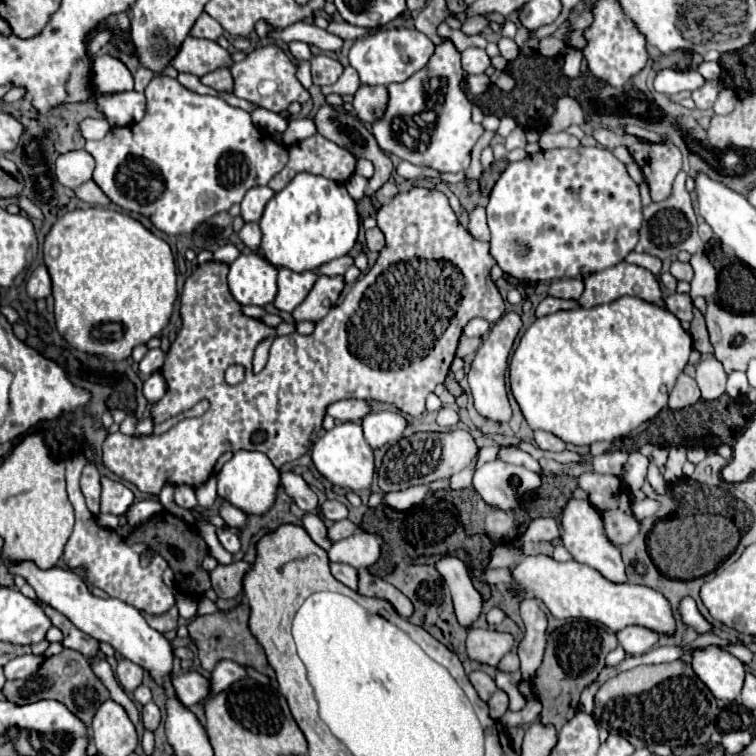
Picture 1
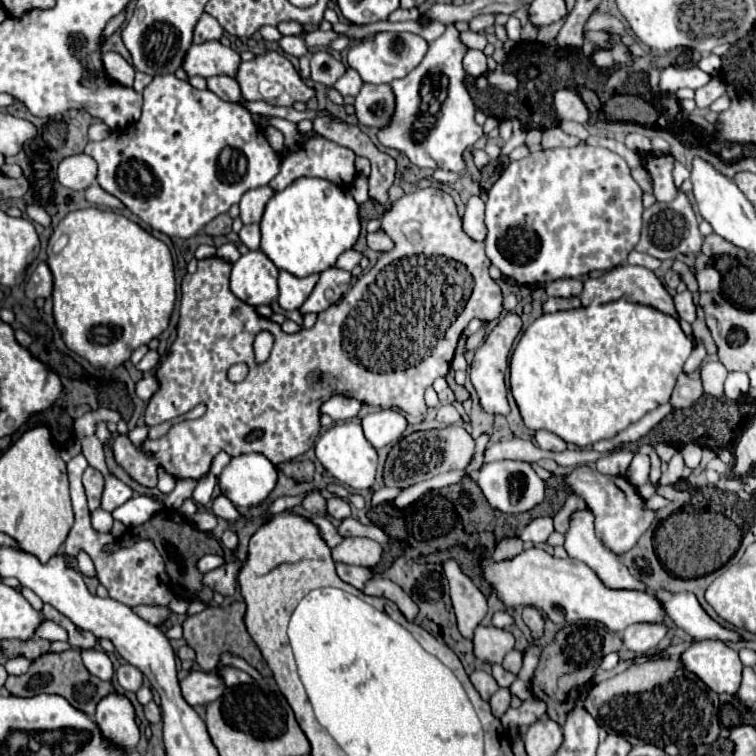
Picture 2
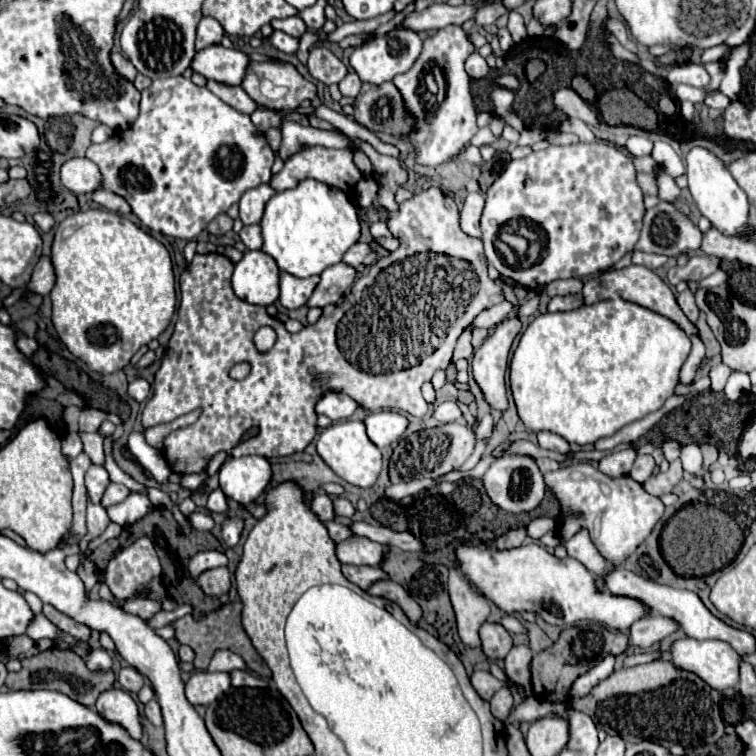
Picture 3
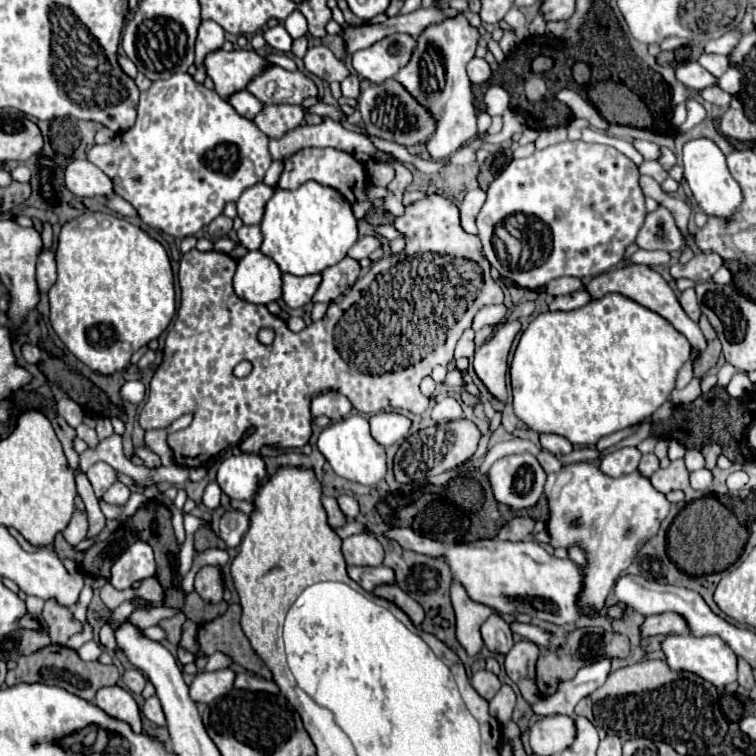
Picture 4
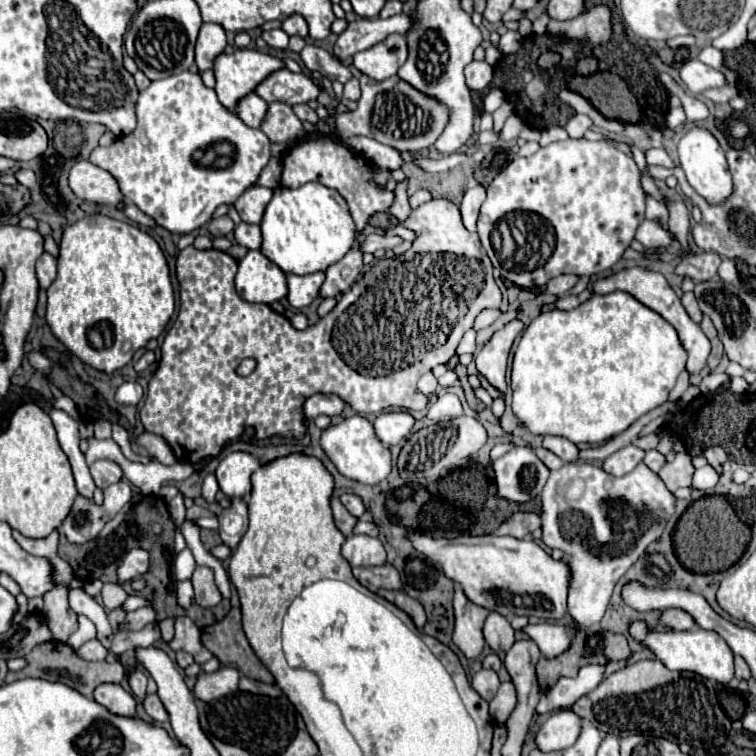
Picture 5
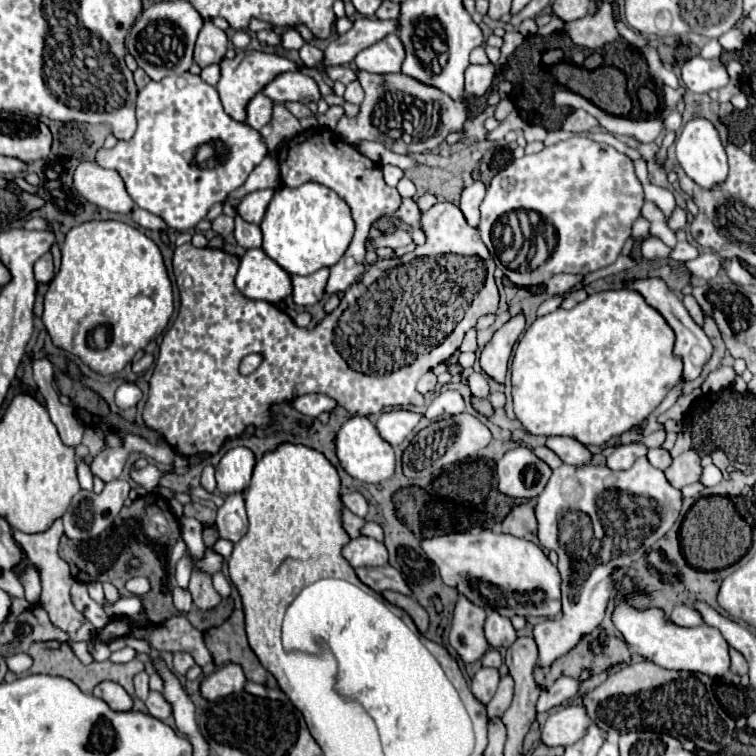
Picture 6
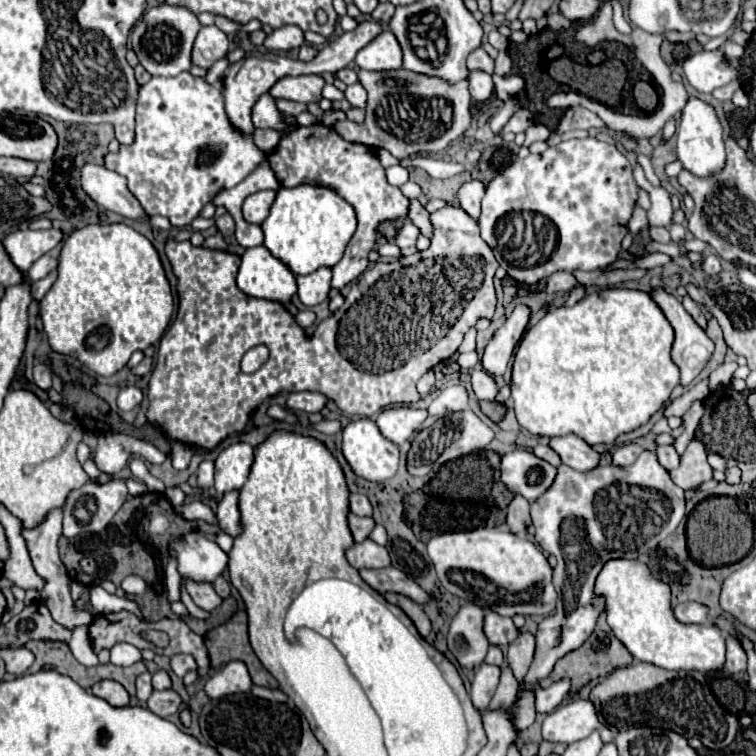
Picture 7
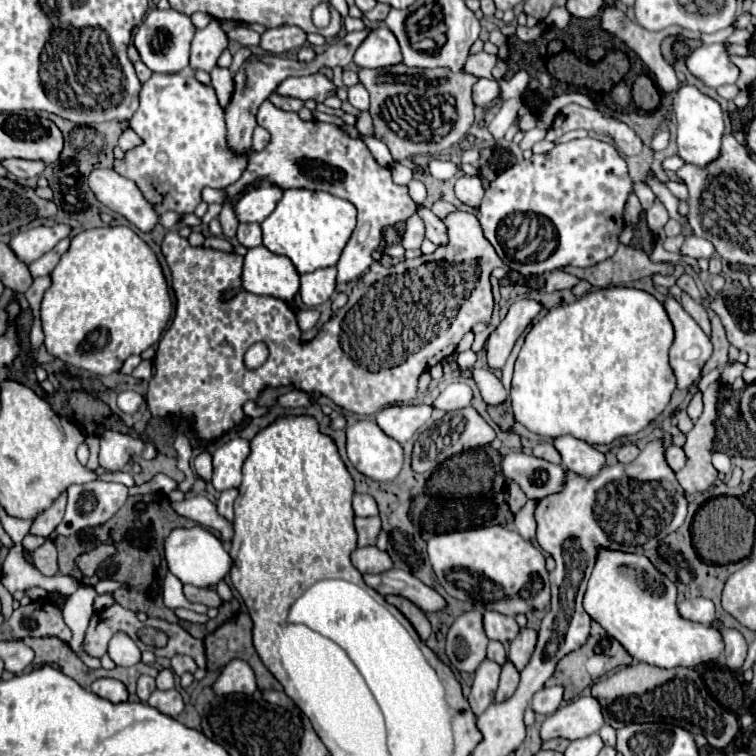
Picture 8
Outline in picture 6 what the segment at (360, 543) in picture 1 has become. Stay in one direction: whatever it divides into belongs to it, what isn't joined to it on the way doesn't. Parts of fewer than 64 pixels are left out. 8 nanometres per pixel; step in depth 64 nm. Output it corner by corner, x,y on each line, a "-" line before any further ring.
360,536
360,540
350,540
342,556
350,562
350,566
386,566
388,564
388,552
386,546
374,538

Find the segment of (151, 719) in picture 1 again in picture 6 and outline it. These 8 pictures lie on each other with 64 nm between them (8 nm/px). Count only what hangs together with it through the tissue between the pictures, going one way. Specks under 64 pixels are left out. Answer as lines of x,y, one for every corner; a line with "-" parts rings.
150,692
148,700
146,700
146,708
148,708
148,714
156,716
158,720
168,720
172,716
172,706
162,696
162,692

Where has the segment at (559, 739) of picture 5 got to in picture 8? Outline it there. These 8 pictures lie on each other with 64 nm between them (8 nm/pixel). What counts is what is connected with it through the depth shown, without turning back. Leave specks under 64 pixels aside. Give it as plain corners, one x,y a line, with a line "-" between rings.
578,696
544,720
540,738
542,742
548,742
552,738
576,740
598,732
602,726
604,714
600,702
594,696

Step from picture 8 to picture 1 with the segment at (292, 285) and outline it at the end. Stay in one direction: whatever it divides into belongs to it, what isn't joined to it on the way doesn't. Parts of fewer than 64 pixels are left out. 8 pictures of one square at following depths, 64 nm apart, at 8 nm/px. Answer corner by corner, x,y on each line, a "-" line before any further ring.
240,254
230,264
228,286
242,306
266,306
278,292
276,274
278,270
262,254

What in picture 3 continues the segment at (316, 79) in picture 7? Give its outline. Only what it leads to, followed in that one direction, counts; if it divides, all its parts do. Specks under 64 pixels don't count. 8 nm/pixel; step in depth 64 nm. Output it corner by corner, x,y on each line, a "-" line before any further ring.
252,62
242,88
252,100
268,108
296,108
302,100
316,96
316,86
302,78
292,64
274,62

